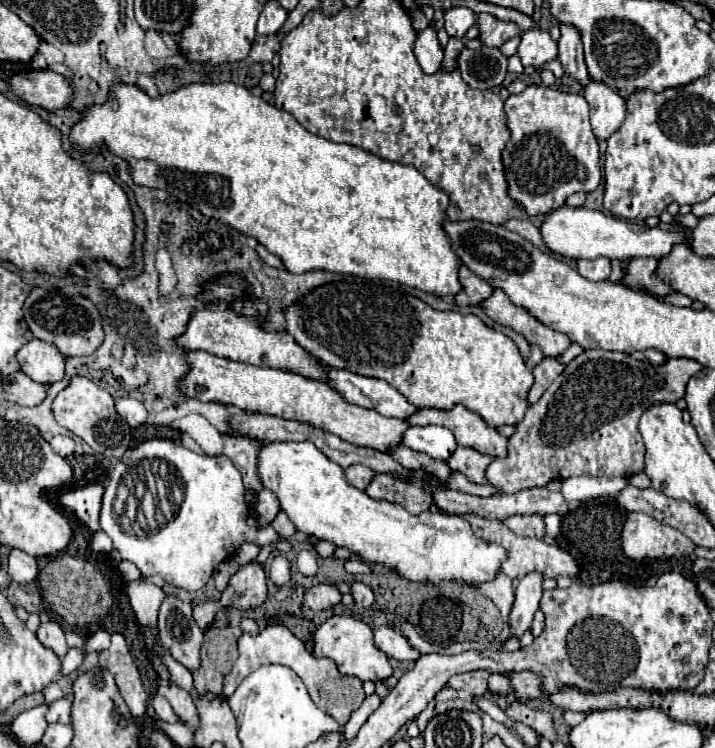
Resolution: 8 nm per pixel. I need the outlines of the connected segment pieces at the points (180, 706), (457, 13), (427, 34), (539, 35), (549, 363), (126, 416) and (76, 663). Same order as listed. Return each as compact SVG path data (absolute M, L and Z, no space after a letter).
M157 680L157 686L159 686L157 692L169 700L175 716L191 732L195 732L199 728L199 714L197 714L197 708L195 708L195 702L191 700L191 696L187 692L183 692L177 684L167 682L167 680Z
M455 6L445 12L445 30L449 36L465 36L465 32L475 24L475 12L465 6Z
M433 26L421 30L417 36L417 44L415 44L415 56L417 56L423 72L435 74L443 62L443 54L445 52L437 40L437 30Z
M541 28L527 30L521 36L517 56L521 58L523 66L543 68L547 62L557 58L557 42L549 36L547 30Z
M543 358L541 364L533 368L535 382L529 390L529 398L527 398L529 404L535 404L541 398L541 394L551 386L551 382L563 372L563 368L565 364L561 364L557 358Z
M119 398L115 400L115 406L117 406L117 412L119 416L133 428L145 424L147 420L147 410L143 408L143 404L135 398Z
M71 648L71 650L67 652L67 656L63 658L63 662L61 662L61 674L67 676L67 674L75 672L75 670L81 666L83 658L85 658L85 650L75 650L75 648Z

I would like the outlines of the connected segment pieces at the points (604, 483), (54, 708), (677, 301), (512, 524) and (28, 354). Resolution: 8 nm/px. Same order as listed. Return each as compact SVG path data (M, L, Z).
M591 476L567 478L561 482L561 494L567 504L587 502L595 496L617 496L623 488L629 486L629 480L595 480Z
M61 698L61 700L53 702L49 706L49 712L47 712L47 722L69 724L71 722L71 700L69 698Z
M673 292L673 294L667 294L667 296L657 296L661 302L667 302L667 304L673 304L673 306L691 306L691 298L689 296L683 296L679 292Z
M539 514L511 516L505 520L505 526L517 536L535 536L535 538L545 536L545 522L543 522L543 516Z
M31 338L17 352L17 362L21 372L39 384L53 384L63 378L63 360L65 356L43 340Z

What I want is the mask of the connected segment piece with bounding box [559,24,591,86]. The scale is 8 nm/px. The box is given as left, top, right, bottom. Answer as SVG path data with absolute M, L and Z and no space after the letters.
M563 24L559 38L559 60L563 64L565 74L575 78L581 86L587 86L591 82L583 60L583 46L579 40L579 32L575 32L575 28L563 28Z

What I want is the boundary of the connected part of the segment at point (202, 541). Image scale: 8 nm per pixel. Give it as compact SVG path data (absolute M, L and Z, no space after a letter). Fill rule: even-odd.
M147 440L133 448L113 472L113 480L103 496L101 510L101 528L113 540L113 546L121 552L123 560L133 562L143 576L159 574L167 584L195 592L207 584L213 576L213 570L219 562L233 556L243 542L255 542L257 546L269 546L279 542L279 534L267 526L257 530L255 518L249 514L249 504L245 500L245 486L239 470L227 456L207 456L195 454L189 448L175 444L173 440ZM143 458L161 458L161 470L167 474L165 484L169 498L181 498L181 506L171 522L161 530L147 536L135 536L121 530L119 522L113 516L113 500L119 478L135 462Z

